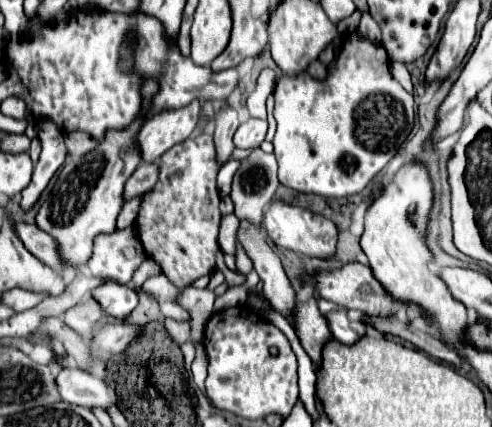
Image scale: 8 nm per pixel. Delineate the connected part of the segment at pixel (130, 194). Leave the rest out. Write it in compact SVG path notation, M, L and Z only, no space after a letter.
M141 162L141 164L135 168L135 172L131 174L131 178L127 180L127 184L125 184L123 200L129 202L129 200L133 200L135 196L145 194L147 190L151 190L151 186L155 184L157 172L159 172L159 170L155 170L155 164L143 166L143 162Z

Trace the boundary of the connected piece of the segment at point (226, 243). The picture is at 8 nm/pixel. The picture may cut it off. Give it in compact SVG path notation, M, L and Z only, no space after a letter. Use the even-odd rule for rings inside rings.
M235 214L222 216L218 235L218 244L225 254L236 253L236 232L239 219Z

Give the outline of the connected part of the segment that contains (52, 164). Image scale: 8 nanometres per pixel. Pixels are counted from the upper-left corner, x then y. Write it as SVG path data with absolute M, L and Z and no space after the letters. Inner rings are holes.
M41 122L39 124L39 140L41 140L41 158L35 166L31 184L21 194L21 208L29 210L41 196L41 192L47 188L53 174L63 166L67 156L67 146L63 140L63 134L55 128L53 122Z

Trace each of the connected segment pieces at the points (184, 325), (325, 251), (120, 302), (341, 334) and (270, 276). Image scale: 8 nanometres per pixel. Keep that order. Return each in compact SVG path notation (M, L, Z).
M165 318L165 330L173 338L173 342L181 344L191 336L191 320L179 322L179 320L173 320L173 318Z
M273 200L265 208L263 216L265 216L265 230L269 232L271 240L277 246L283 246L283 248L299 252L299 254L307 254L311 258L331 258L335 254L335 242L337 242L339 230L325 216L313 214L307 208L293 206L293 204L287 204L283 200Z
M109 280L103 286L95 288L93 296L99 300L101 308L109 316L115 316L119 320L125 320L135 310L135 306L139 304L137 292L133 288L123 286L123 284L115 284Z
M329 312L327 314L327 320L329 320L329 326L331 326L331 332L335 334L335 340L339 340L341 344L355 344L359 342L365 334L367 334L367 326L363 320L355 318L355 320L349 320L347 318L347 312Z
M241 222L237 240L243 244L247 254L253 258L255 270L259 272L263 280L263 292L265 298L271 300L273 308L295 328L295 308L297 308L297 292L293 290L281 260L271 252L271 248L263 242L261 232L247 224Z

